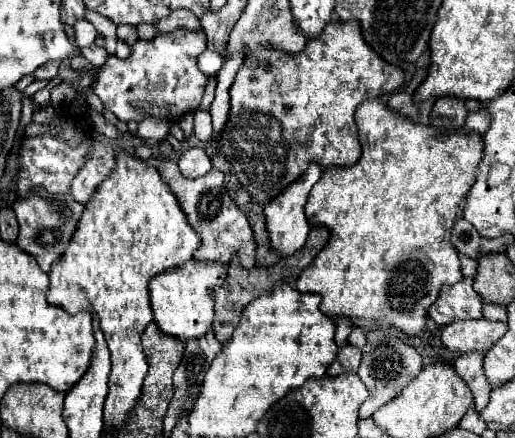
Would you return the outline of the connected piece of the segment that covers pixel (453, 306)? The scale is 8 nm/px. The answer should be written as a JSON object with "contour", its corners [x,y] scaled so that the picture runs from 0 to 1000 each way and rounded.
{"contour":[[[901,632],[885,651],[858,655],[850,683],[835,696],[831,719],[850,742],[870,742],[889,728],[928,728],[936,724],[936,678],[917,660],[920,637]]]}

